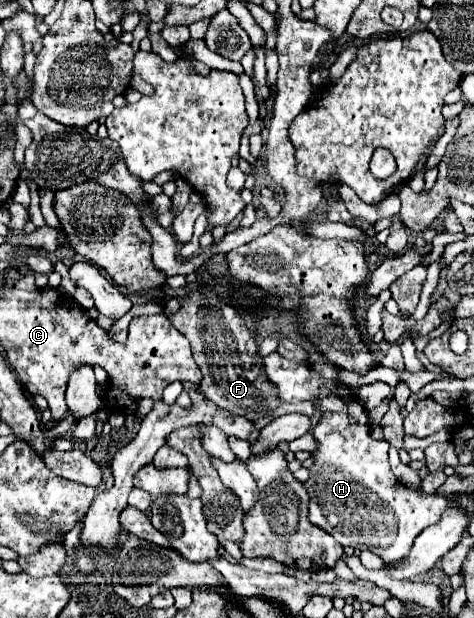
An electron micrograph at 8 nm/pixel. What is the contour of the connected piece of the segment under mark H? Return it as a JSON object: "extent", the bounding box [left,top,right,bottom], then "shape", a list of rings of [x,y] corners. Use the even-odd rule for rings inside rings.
{"extent":[265,353,453,565],"shape":[[[279,353],[265,357],[265,373],[271,383],[277,383],[279,399],[285,403],[313,401],[313,405],[319,405],[323,411],[313,429],[319,449],[315,453],[311,477],[305,483],[311,497],[309,519],[313,525],[331,533],[343,547],[369,549],[381,555],[387,565],[393,565],[409,555],[415,537],[425,527],[435,525],[441,519],[453,493],[427,495],[421,487],[409,489],[399,483],[387,461],[389,443],[371,437],[367,411],[347,387],[335,387],[335,367],[327,363],[311,363],[315,373],[309,373],[307,367],[307,361],[289,361]]]}

